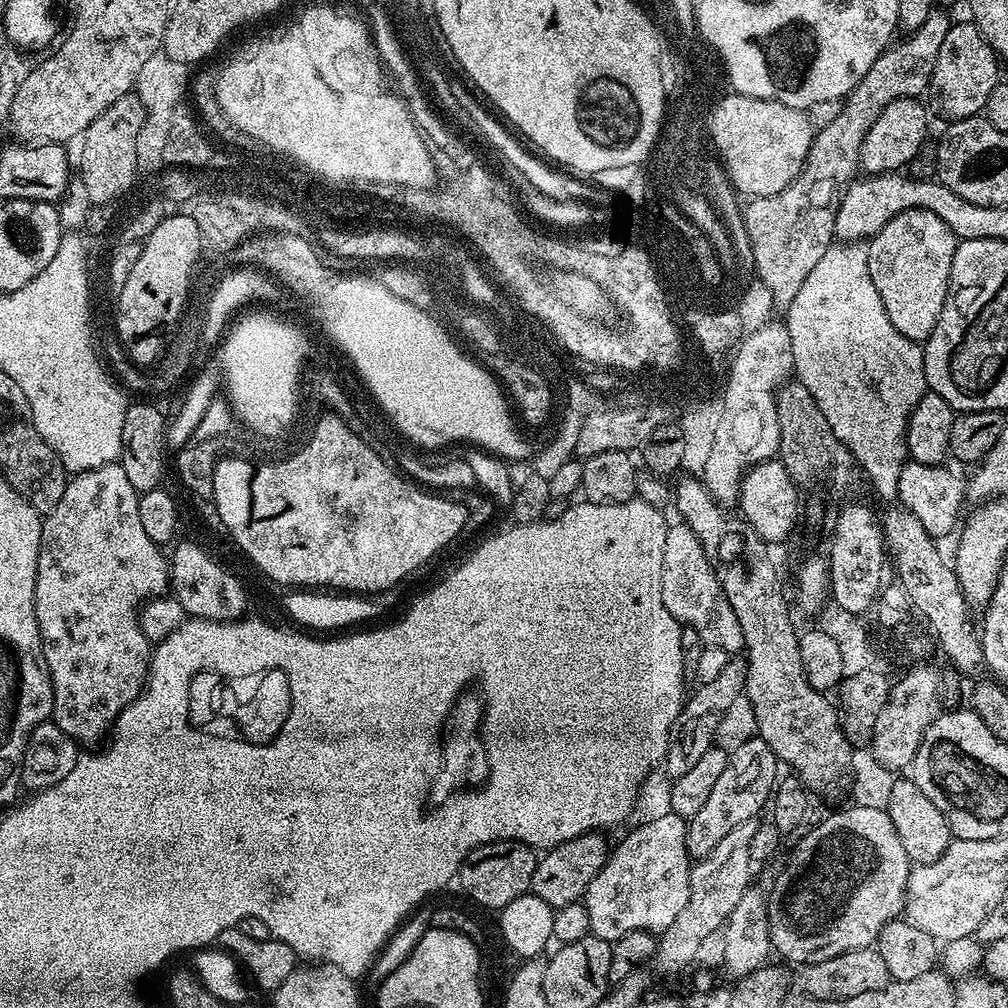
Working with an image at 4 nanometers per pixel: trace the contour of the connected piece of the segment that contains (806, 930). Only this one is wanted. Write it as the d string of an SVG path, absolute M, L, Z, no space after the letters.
M849 806L841 812L836 812L833 816L828 816L817 828L812 828L796 844L796 849L792 852L792 861L780 872L780 877L774 884L774 906L768 910L768 925L772 935L772 947L775 955L785 956L788 960L793 960L796 966L807 966L817 964L823 960L829 960L835 956L840 956L844 952L852 952L855 948L866 948L876 943L876 935L886 926L888 920L897 919L904 911L904 886L908 881L910 871L910 861L906 850L902 850L902 842L898 842L898 834L892 829L892 823L885 809L866 809L857 806Z

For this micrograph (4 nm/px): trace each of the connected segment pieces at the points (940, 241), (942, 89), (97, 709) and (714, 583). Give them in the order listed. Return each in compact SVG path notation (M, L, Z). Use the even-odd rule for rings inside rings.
M912 208L908 212L898 214L893 220L886 222L882 230L878 230L875 236L867 241L870 278L873 279L874 287L878 290L882 306L885 307L894 330L900 331L906 338L923 342L934 330L938 314L946 298L950 266L954 262L954 250L957 243L957 238L950 230L950 226L946 226L946 222L938 218L938 214L921 208Z
M971 22L953 23L946 38L942 38L938 58L934 58L934 70L930 74L926 93L926 100L931 111L935 115L937 112L944 122L980 116L983 113L986 98L990 96L990 90L994 90L998 82L996 68L998 69L998 57L992 47L985 42L984 35L977 30L976 25Z
M117 462L103 464L97 468L87 468L85 472L75 473L65 483L62 498L58 498L58 504L54 510L46 513L40 529L40 553L38 554L38 570L36 571L36 621L40 631L40 647L44 654L44 661L48 667L48 673L52 679L52 693L54 694L54 706L50 717L51 723L57 724L69 739L77 745L92 744L100 740L110 728L110 718L115 717L125 706L131 704L140 695L148 678L148 666L150 663L150 641L140 629L140 615L138 609L145 602L155 597L163 597L170 588L170 560L162 553L161 545L155 544L148 537L138 515L138 502L140 493L134 486L130 486L130 478L126 478L126 470Z
M685 522L677 523L669 525L663 546L660 575L663 605L681 625L692 626L702 638L703 645L721 648L729 654L739 653L736 651L744 648L744 635L733 607L720 586L715 567L692 528Z

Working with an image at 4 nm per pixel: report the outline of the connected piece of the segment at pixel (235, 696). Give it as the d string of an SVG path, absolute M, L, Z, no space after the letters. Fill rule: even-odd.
M265 666L262 670L250 673L242 672L242 674L234 674L233 676L229 673L216 672L216 688L214 688L214 694L208 692L208 720L200 720L200 722L196 722L196 712L192 710L192 712L188 712L188 714L184 716L184 721L185 723L188 723L189 727L192 727L193 731L196 731L197 734L207 734L210 738L222 739L226 741L227 744L245 745L249 749L251 747L267 747L270 743L275 743L276 740L282 738L282 734L290 730L292 702L291 679L288 677L287 671L282 670L281 667Z

